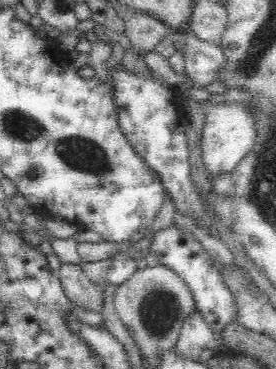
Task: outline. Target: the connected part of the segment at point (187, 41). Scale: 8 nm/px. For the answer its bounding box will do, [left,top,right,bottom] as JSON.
[168,30,226,89]

